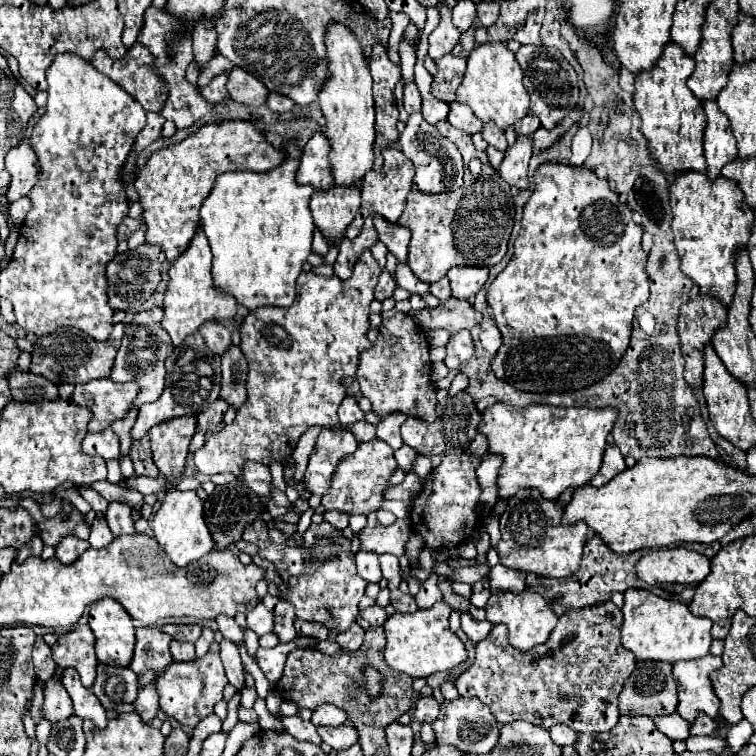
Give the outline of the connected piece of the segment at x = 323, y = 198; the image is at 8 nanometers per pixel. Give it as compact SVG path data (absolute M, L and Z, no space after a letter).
M333 186L323 192L313 192L309 202L313 224L325 236L327 244L339 244L345 238L345 228L355 218L359 206L359 188L341 186Z

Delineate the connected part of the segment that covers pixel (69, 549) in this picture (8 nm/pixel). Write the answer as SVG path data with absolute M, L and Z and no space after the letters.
M67 536L61 540L61 544L55 548L55 558L59 558L63 564L71 564L75 562L83 550L89 548L89 542L87 540L79 540L75 536Z

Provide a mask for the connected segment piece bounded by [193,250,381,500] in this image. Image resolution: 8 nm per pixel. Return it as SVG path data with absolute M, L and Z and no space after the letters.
M365 250L349 280L303 272L297 278L297 296L289 308L263 306L243 320L241 350L249 364L249 398L241 412L237 412L237 420L221 432L211 434L203 448L195 452L195 466L201 474L211 476L231 472L239 476L243 472L243 464L249 460L265 466L279 462L285 468L285 482L295 488L303 500L309 500L311 492L307 486L303 482L295 482L293 460L293 450L309 426L333 430L347 428L359 442L375 438L376 426L365 420L341 426L337 408L347 396L347 388L341 384L343 378L355 376L359 354L373 346L367 340L369 304L373 300L379 274L379 264L373 254Z

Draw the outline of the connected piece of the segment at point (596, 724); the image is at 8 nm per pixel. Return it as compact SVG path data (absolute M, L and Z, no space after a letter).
M605 602L603 606L593 606L593 608L569 610L569 612L563 612L563 614L559 616L559 622L557 622L555 630L551 632L549 640L547 640L545 644L541 644L541 646L529 650L529 652L519 652L519 650L515 650L515 648L507 642L507 626L495 624L493 630L491 630L491 634L489 634L483 642L479 642L479 644L475 646L477 656L475 656L473 664L455 680L455 686L457 686L457 690L459 690L461 696L465 696L465 698L479 698L483 704L487 704L487 706L491 708L491 714L495 716L495 720L497 720L499 724L509 724L509 722L515 722L515 720L527 720L527 722L531 722L531 724L535 724L535 726L543 726L543 728L551 728L551 726L555 726L555 724L567 724L567 726L573 728L575 732L587 732L587 734L589 734L589 732L607 732L607 730L611 730L611 728L617 724L617 720L619 720L619 716L621 716L621 714L619 714L619 700L617 700L617 698L619 698L619 692L623 690L623 684L627 682L627 678L629 678L631 672L635 670L635 658L633 658L633 654L631 654L629 650L625 650L625 648L621 646L621 642L619 642L619 638L621 638L621 632L619 632L621 622L623 622L623 612L621 612L613 602Z

